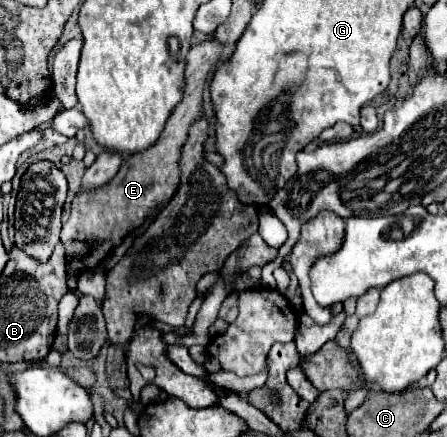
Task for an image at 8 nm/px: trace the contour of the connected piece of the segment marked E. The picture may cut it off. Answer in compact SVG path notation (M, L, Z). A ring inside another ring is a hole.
M217 38L193 44L189 50L189 62L185 70L183 100L169 116L169 122L165 124L165 130L161 132L161 138L155 142L155 146L143 150L141 154L133 154L133 158L127 158L107 186L101 186L89 194L79 192L75 196L71 204L71 216L61 230L61 242L65 242L67 272L93 268L97 262L105 258L109 250L119 246L123 238L131 234L153 212L153 208L159 202L169 200L175 194L181 180L181 148L187 142L191 124L203 116L203 88L207 84L209 74L215 72L219 64L221 52L223 44Z

